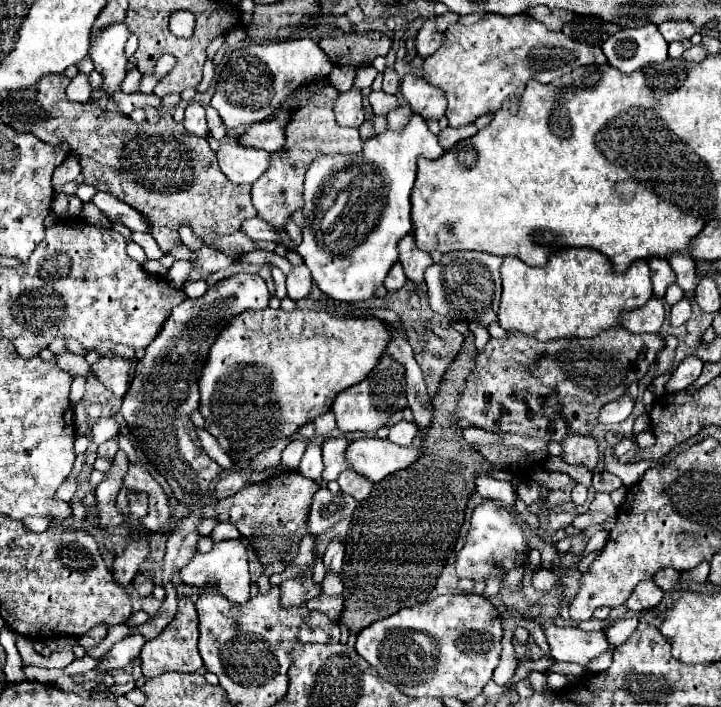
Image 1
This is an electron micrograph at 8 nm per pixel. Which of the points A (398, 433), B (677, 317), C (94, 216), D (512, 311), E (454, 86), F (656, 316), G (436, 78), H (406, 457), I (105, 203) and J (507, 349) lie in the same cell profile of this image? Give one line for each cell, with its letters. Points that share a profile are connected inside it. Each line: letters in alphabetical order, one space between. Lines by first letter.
A
B
C
D
E G
F
H
I
J

